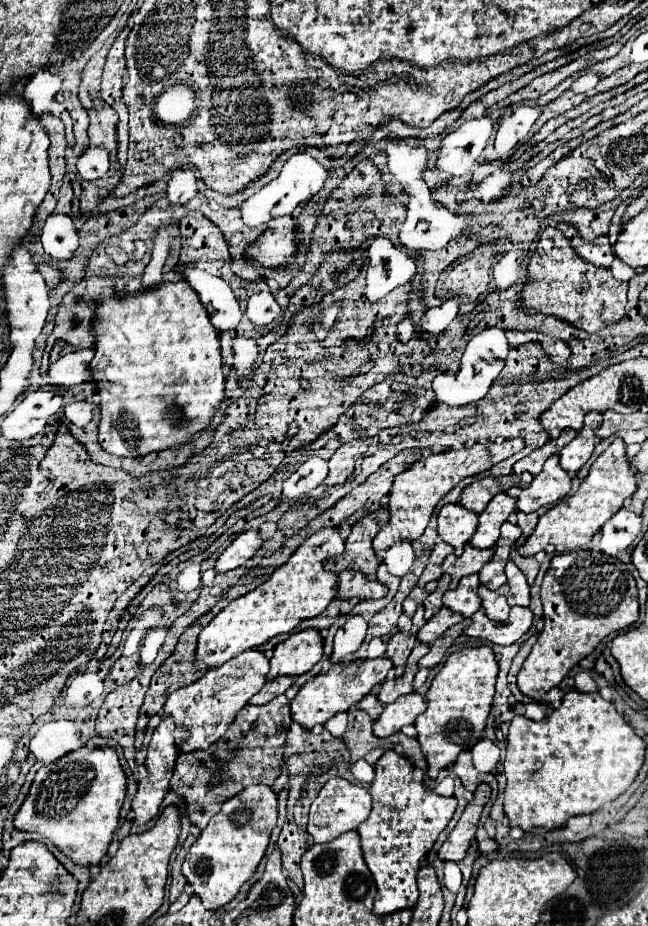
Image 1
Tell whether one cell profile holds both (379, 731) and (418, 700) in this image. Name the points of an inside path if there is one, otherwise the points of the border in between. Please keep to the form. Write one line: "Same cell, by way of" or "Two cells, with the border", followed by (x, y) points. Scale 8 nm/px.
Same cell, by way of (384, 733), (390, 721)

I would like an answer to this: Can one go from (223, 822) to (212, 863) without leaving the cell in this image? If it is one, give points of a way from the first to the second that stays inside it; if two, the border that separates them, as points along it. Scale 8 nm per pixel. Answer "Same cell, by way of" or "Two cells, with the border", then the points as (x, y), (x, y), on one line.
Same cell, by way of (216, 843)

